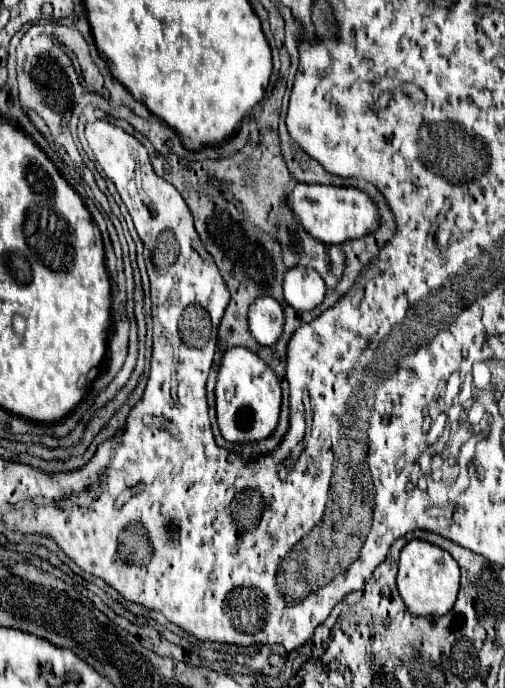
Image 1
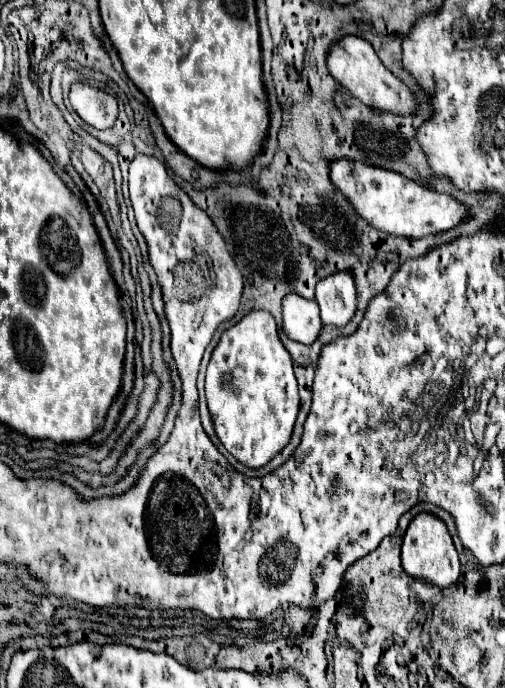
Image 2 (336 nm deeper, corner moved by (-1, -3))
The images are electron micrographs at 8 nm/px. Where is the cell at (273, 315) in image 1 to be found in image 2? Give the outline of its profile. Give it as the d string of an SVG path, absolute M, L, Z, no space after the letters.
M288 294L284 298L282 316L284 316L284 332L288 334L290 340L300 344L312 344L324 328L318 304L298 294Z

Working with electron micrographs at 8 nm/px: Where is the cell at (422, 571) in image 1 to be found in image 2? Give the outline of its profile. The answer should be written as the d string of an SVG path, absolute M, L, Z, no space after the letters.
M422 512L410 522L402 540L402 566L410 576L428 580L440 588L448 588L458 580L460 576L458 552L454 548L454 542L446 524L438 516Z

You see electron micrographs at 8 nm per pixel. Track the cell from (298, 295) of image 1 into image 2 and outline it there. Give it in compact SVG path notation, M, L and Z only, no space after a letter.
M348 272L326 276L316 286L316 302L326 326L346 326L356 312L356 288L352 276Z

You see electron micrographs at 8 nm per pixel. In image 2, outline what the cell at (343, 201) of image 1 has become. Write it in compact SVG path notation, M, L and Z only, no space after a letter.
M342 160L332 164L330 178L334 188L342 196L348 196L356 212L366 222L370 222L374 228L380 228L382 232L388 232L392 236L422 238L428 234L446 232L450 228L456 228L464 220L468 220L468 208L456 198L452 198L450 194L442 194L438 190L416 184L392 170L366 166L362 162Z

